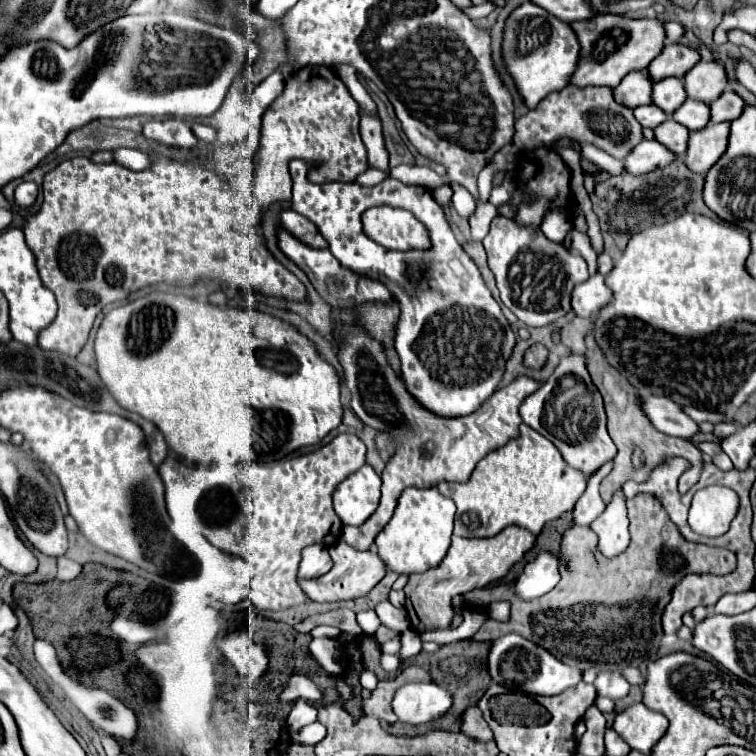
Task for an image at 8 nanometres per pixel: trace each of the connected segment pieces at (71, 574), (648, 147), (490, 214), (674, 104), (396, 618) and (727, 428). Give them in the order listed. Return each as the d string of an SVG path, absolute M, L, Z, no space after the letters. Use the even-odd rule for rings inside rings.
M59 557L57 567L59 567L59 571L57 571L59 581L71 581L81 573L81 565L71 561L71 559L67 559L67 557Z
M641 141L639 145L635 145L635 149L631 149L631 153L627 153L623 163L625 163L627 173L645 175L659 167L669 165L673 159L675 159L675 155L671 151L667 151L661 143Z
M477 203L477 211L469 219L471 225L471 239L473 241L483 241L483 237L489 233L489 223L497 217L497 207L491 203Z
M667 77L659 83L653 85L653 93L651 93L651 103L659 105L659 109L663 109L665 113L671 113L683 105L683 101L687 99L685 89L681 79L677 77Z
M389 600L377 604L375 612L385 627L393 627L397 633L403 633L405 629L411 627L406 610L393 606Z
M717 423L717 425L713 425L713 435L721 441L721 439L725 439L725 437L729 437L729 435L733 435L737 431L737 425L735 423Z

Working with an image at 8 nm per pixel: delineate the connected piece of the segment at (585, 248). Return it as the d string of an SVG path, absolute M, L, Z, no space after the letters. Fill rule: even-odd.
M571 229L569 235L571 235L571 245L573 245L573 249L587 261L589 273L595 275L595 273L597 273L597 271L595 271L595 267L597 267L597 251L593 249L589 235L587 235L587 233L581 233L581 231L577 231L577 229Z

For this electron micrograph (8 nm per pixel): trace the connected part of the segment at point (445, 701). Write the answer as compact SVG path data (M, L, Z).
M407 683L393 699L393 713L401 723L421 725L443 717L451 707L451 693L435 683Z

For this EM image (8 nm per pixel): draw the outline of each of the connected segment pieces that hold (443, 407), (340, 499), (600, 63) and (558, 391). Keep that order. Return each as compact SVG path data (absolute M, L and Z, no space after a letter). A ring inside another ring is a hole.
M293 159L289 163L291 177L293 177L293 205L297 213L311 219L319 233L327 239L329 251L339 259L341 265L353 269L355 273L367 275L371 279L379 279L387 285L391 295L401 305L401 319L395 329L395 349L403 363L403 381L411 397L423 409L437 413L437 417L465 417L467 413L475 413L481 403L491 397L497 383L503 377L505 361L511 355L515 345L515 335L503 317L497 301L491 297L489 289L485 287L479 269L457 243L441 205L433 199L433 193L427 187L419 185L405 185L395 177L387 177L375 187L361 187L359 183L323 183L315 185L307 181L307 173L311 171L311 164L302 159ZM375 205L391 205L411 211L431 233L433 247L429 251L387 251L379 243L371 241L361 231L361 213Z
M371 465L349 475L333 493L333 507L343 525L361 525L369 519L381 497L381 477Z
M599 15L587 21L571 23L575 35L579 37L579 65L571 77L569 85L587 87L587 85L609 85L615 89L619 81L635 71L647 69L647 65L661 53L663 49L663 27L657 19L627 19L621 15Z
M583 355L563 357L545 385L523 401L523 405L519 407L519 415L525 425L547 437L561 451L567 465L573 465L573 469L579 469L585 475L585 481L589 481L593 473L597 473L617 455L617 447L607 435L605 427L607 419L603 399L591 383Z

